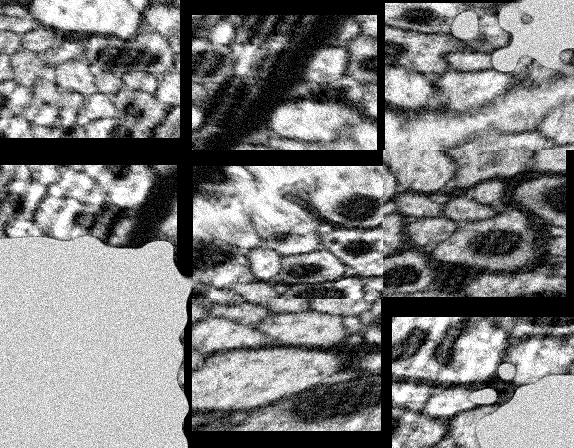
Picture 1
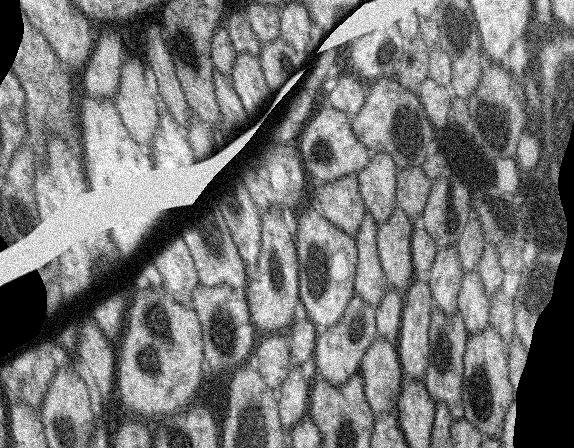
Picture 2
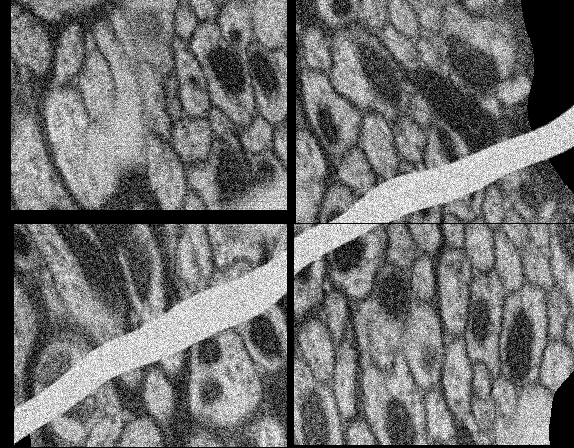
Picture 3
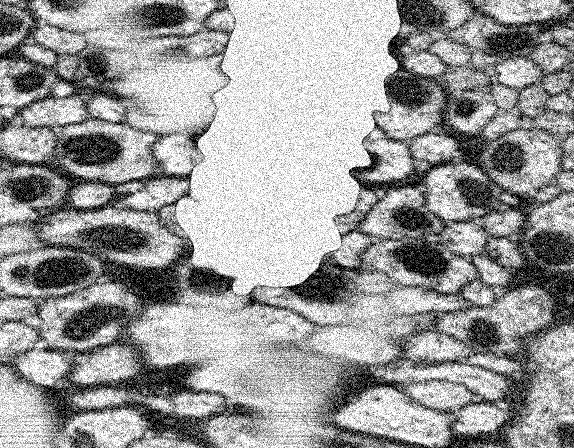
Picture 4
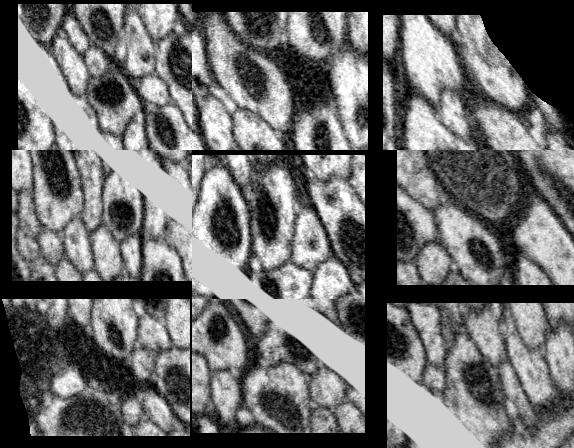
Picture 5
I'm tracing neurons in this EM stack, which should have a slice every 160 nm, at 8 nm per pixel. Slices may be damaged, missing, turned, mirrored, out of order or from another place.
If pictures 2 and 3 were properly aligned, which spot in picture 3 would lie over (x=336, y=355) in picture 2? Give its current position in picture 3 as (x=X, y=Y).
(x=373, y=347)

